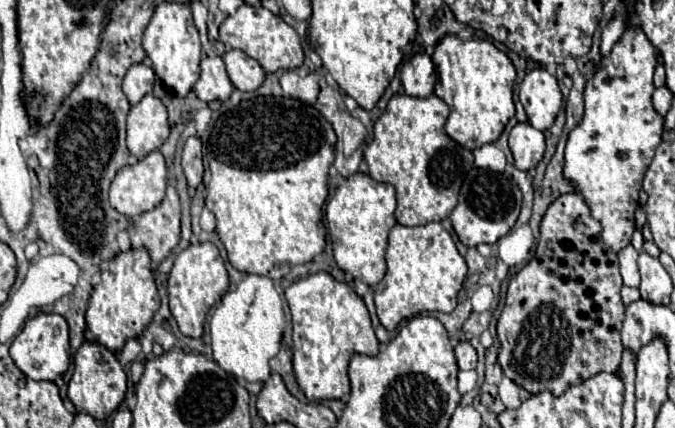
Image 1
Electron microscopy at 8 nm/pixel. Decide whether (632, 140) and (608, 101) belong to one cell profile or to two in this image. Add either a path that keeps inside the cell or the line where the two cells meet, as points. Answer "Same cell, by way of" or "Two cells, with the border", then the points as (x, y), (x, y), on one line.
Same cell, by way of (618, 119)

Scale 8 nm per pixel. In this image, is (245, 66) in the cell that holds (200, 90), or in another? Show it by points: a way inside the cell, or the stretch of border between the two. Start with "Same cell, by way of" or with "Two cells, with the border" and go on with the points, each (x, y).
Two cells, with the border (221, 54), (223, 61), (225, 62), (227, 75), (229, 75), (229, 79), (231, 80), (231, 83), (233, 83), (234, 89)

